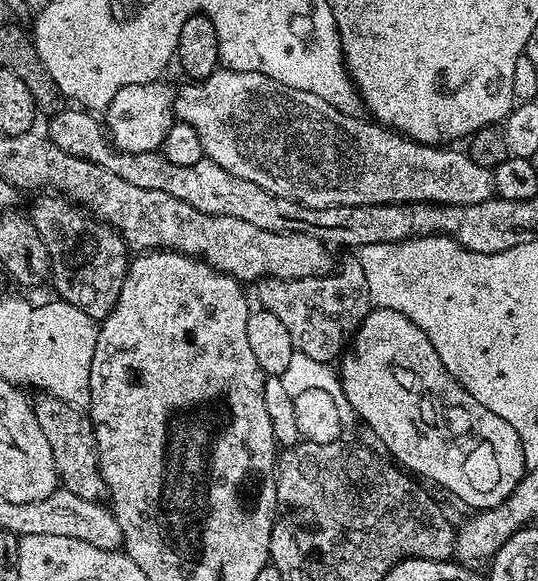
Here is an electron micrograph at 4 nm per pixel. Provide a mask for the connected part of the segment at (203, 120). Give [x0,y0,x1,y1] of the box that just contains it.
[173,68,495,210]

